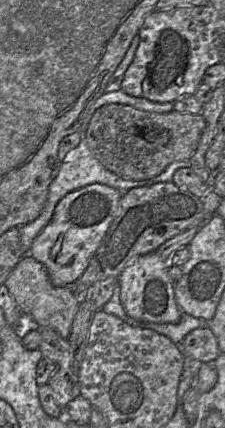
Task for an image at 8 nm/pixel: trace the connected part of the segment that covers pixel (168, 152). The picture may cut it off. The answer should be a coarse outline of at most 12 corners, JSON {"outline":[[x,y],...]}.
{"outline":[[97,108],[87,146],[148,180],[189,160],[201,114]]}

